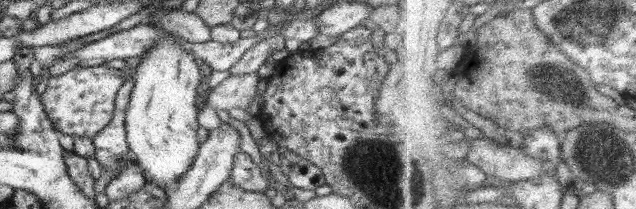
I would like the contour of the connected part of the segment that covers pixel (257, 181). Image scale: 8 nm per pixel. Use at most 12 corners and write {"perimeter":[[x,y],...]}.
{"perimeter":[[241,150],[229,182],[241,190],[265,193],[269,184]]}

